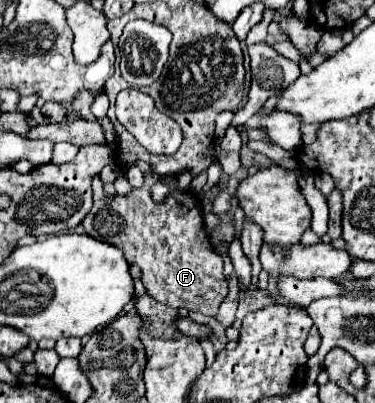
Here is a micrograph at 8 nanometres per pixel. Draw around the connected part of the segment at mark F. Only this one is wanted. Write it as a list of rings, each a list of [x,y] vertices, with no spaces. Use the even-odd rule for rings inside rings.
[[[146,173],[144,185],[132,189],[128,195],[108,195],[100,179],[92,181],[92,191],[94,205],[82,221],[84,231],[94,239],[120,247],[124,257],[142,269],[142,283],[156,301],[174,309],[186,307],[188,311],[214,317],[228,293],[228,283],[224,277],[224,261],[208,241],[210,237],[204,227],[198,195],[190,189],[180,191],[178,177],[160,177],[154,173]],[[158,181],[170,185],[170,193],[164,201],[154,201],[150,193]]]

